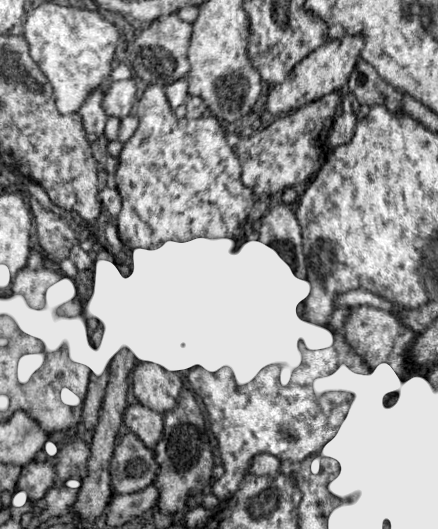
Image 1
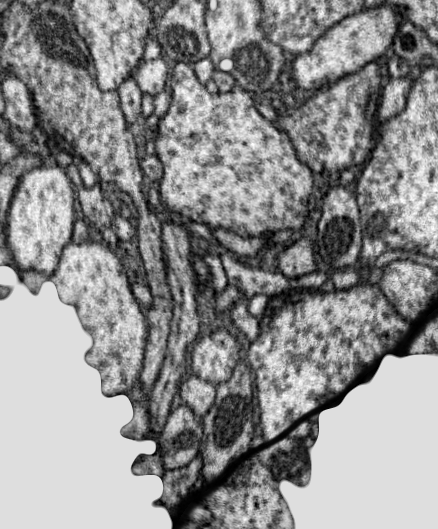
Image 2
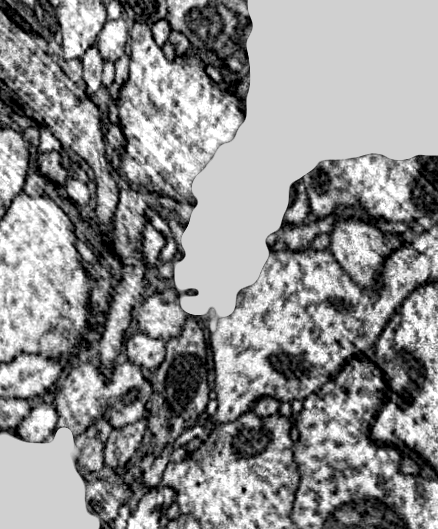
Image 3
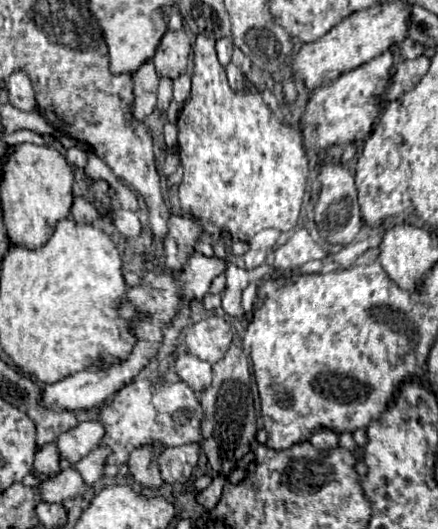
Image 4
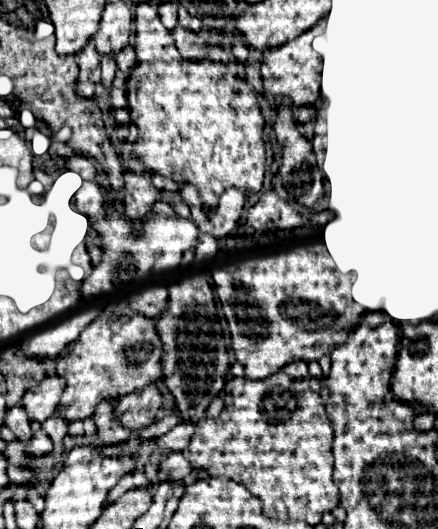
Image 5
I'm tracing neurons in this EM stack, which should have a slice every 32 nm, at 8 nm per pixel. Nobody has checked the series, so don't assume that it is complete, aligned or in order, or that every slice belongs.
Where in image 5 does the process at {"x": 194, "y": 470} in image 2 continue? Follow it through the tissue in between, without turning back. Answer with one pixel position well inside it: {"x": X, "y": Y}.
{"x": 138, "y": 412}

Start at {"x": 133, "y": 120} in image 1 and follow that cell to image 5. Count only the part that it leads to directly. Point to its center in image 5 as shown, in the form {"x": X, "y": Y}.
{"x": 128, "y": 60}

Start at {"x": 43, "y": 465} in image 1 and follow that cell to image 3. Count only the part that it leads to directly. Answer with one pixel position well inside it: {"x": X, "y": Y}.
{"x": 43, "y": 420}

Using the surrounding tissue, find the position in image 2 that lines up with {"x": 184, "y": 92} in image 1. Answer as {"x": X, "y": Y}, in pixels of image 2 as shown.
{"x": 209, "y": 68}

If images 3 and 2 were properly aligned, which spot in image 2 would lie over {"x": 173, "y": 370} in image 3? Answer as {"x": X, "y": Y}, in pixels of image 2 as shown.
{"x": 220, "y": 413}

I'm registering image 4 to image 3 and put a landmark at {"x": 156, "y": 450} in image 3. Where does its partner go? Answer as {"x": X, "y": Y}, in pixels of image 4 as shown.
{"x": 213, "y": 471}

